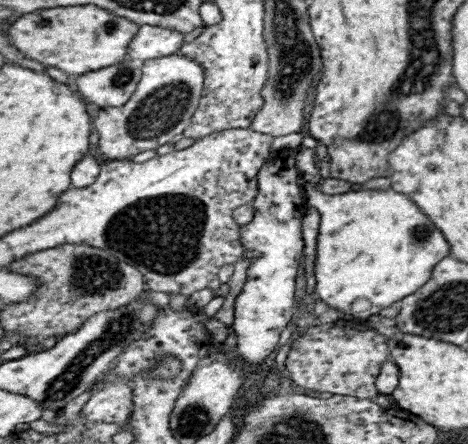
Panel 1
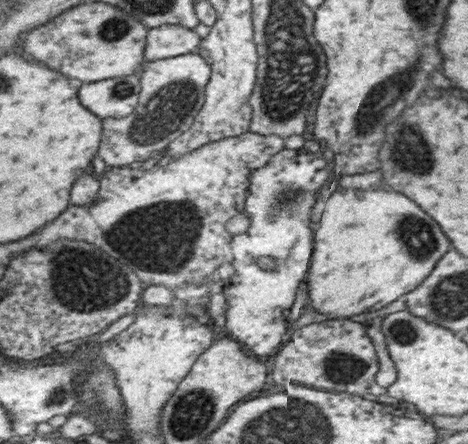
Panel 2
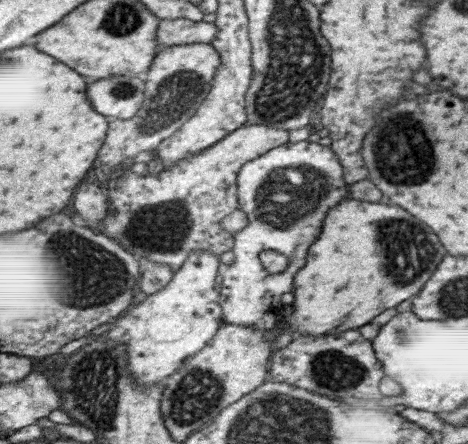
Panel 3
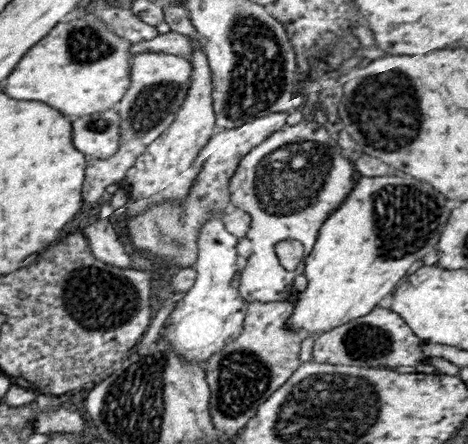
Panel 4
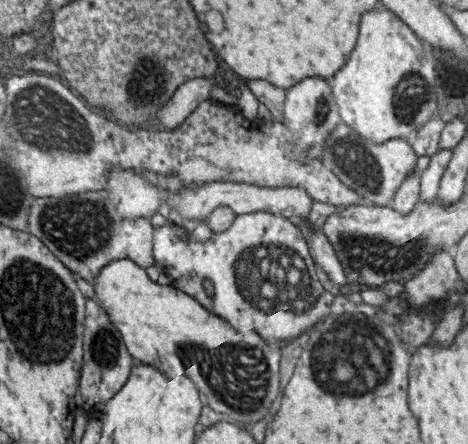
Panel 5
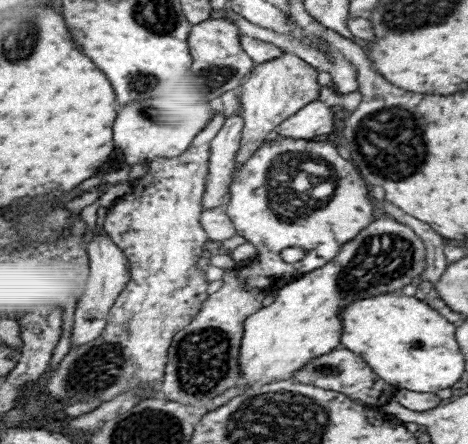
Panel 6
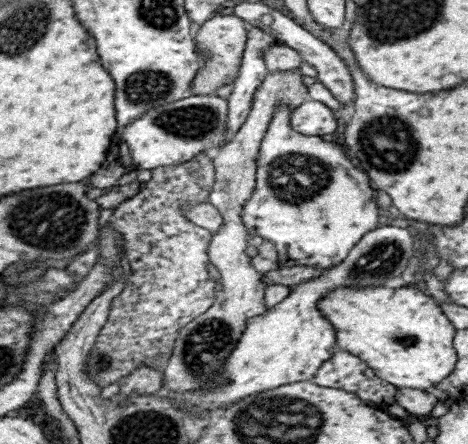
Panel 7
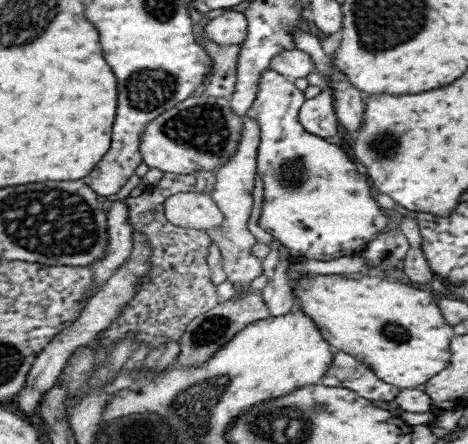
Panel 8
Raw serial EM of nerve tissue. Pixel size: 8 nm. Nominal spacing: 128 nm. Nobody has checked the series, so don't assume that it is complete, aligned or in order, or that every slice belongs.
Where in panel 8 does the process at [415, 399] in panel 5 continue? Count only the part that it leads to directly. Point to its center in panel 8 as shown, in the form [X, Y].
[410, 31]

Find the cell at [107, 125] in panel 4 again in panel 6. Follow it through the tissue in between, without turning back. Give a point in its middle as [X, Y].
[149, 128]

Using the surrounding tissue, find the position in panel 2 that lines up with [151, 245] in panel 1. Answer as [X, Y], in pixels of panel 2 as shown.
[150, 251]

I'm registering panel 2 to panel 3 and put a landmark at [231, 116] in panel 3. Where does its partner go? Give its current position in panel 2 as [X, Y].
[230, 122]

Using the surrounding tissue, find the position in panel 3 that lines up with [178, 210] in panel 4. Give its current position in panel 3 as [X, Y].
[175, 201]

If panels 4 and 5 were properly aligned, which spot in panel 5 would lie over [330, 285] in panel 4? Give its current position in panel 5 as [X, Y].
[162, 316]

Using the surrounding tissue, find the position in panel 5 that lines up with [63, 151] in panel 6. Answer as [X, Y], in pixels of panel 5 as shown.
[261, 44]

